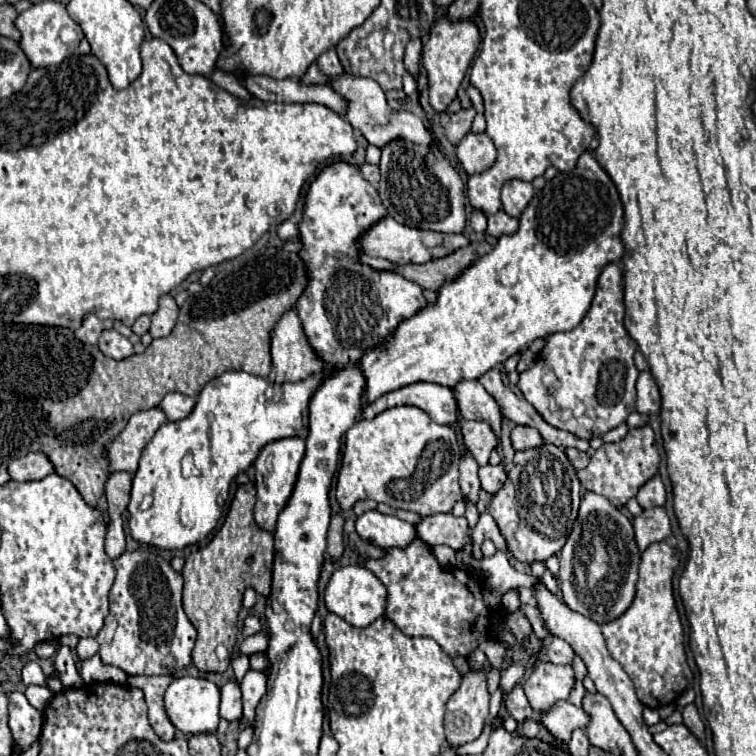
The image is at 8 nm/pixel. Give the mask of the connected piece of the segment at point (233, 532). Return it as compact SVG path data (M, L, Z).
M245 483L237 489L223 527L215 533L215 537L211 539L211 543L205 549L197 549L195 553L191 553L187 557L185 567L182 570L183 581L185 581L185 585L183 585L183 609L189 617L189 621L197 629L197 641L195 641L195 649L193 649L193 663L201 671L225 671L227 669L229 663L221 661L215 655L215 647L225 645L229 653L233 651L235 641L237 641L237 613L241 609L245 589L251 587L257 593L265 593L265 595L269 595L269 591L271 591L271 573L273 573L275 547L273 547L273 535L269 531L261 529L253 519L255 495L257 495L257 489L255 489L253 483Z

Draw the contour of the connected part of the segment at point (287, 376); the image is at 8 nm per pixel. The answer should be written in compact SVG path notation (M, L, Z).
M287 309L271 331L271 369L273 381L279 385L303 381L323 369L293 309Z

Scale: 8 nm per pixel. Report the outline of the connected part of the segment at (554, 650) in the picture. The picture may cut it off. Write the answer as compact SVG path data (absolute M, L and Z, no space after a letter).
M553 639L549 643L549 647L545 649L547 653L547 659L551 663L561 663L561 665L573 665L573 657L575 657L575 651L571 649L569 643L561 641L561 639Z

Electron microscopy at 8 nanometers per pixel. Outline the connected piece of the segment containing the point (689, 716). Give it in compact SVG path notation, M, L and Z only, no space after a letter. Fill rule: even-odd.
M691 703L691 705L683 707L681 713L683 713L683 723L691 729L691 733L693 733L699 741L705 741L705 725L703 725L703 721L701 721L701 717L699 717L697 707Z

